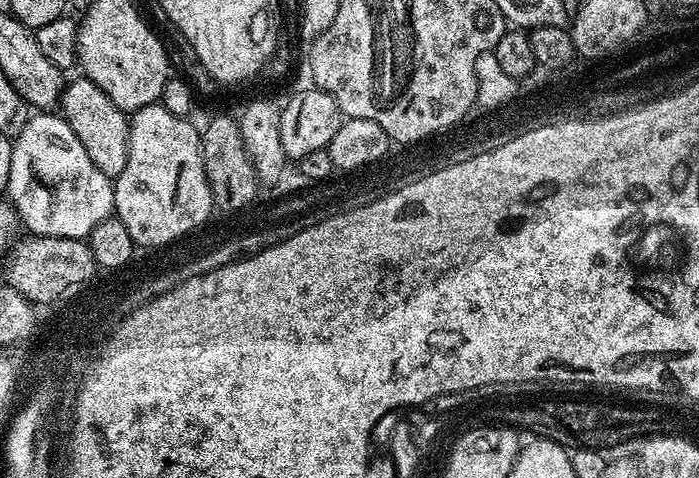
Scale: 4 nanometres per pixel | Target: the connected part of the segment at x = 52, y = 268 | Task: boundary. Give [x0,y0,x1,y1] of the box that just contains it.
[6,235,97,305]

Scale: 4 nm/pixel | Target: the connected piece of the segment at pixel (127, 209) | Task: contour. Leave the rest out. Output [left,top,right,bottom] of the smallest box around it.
[114,103,212,249]

